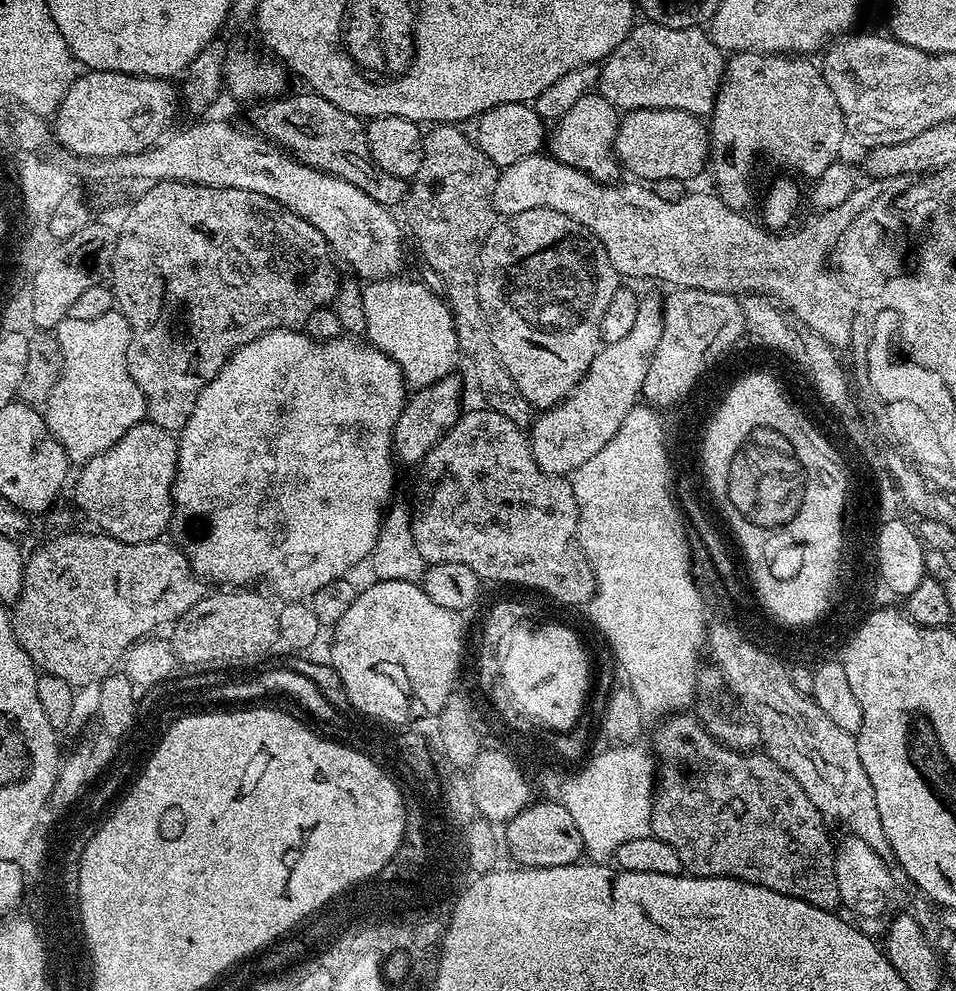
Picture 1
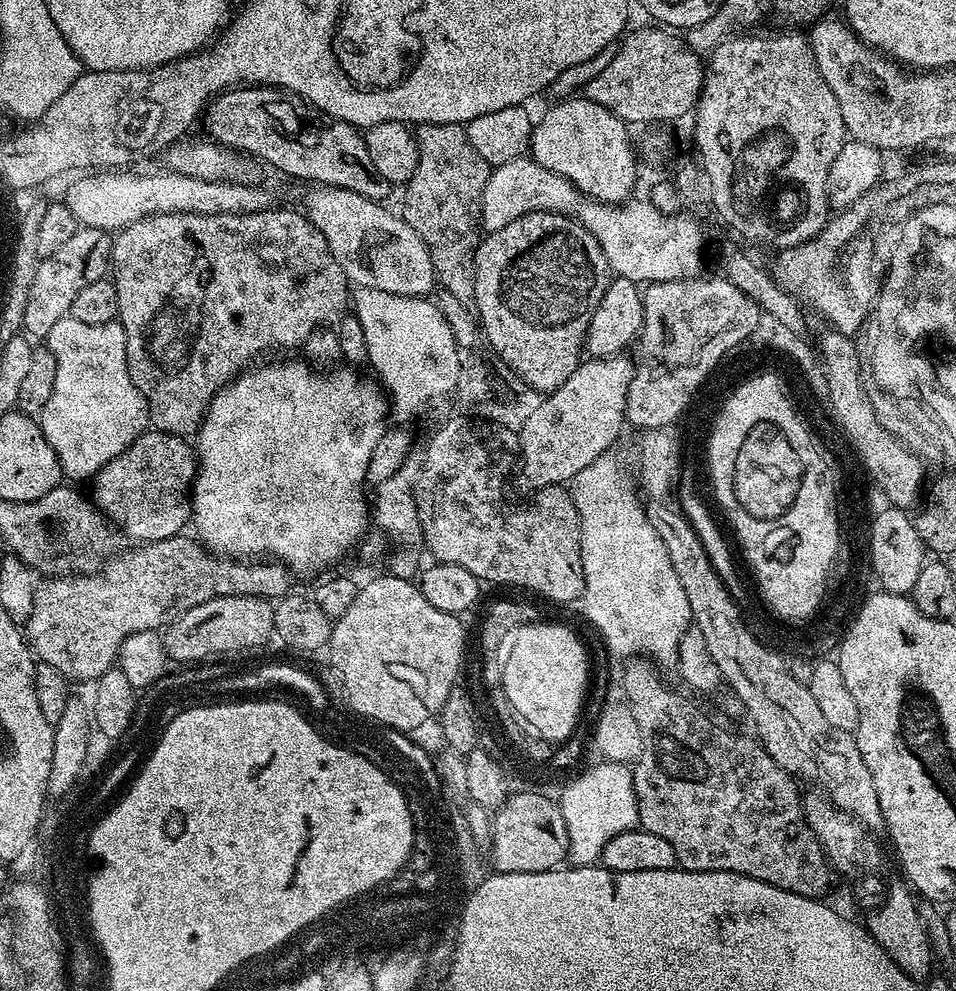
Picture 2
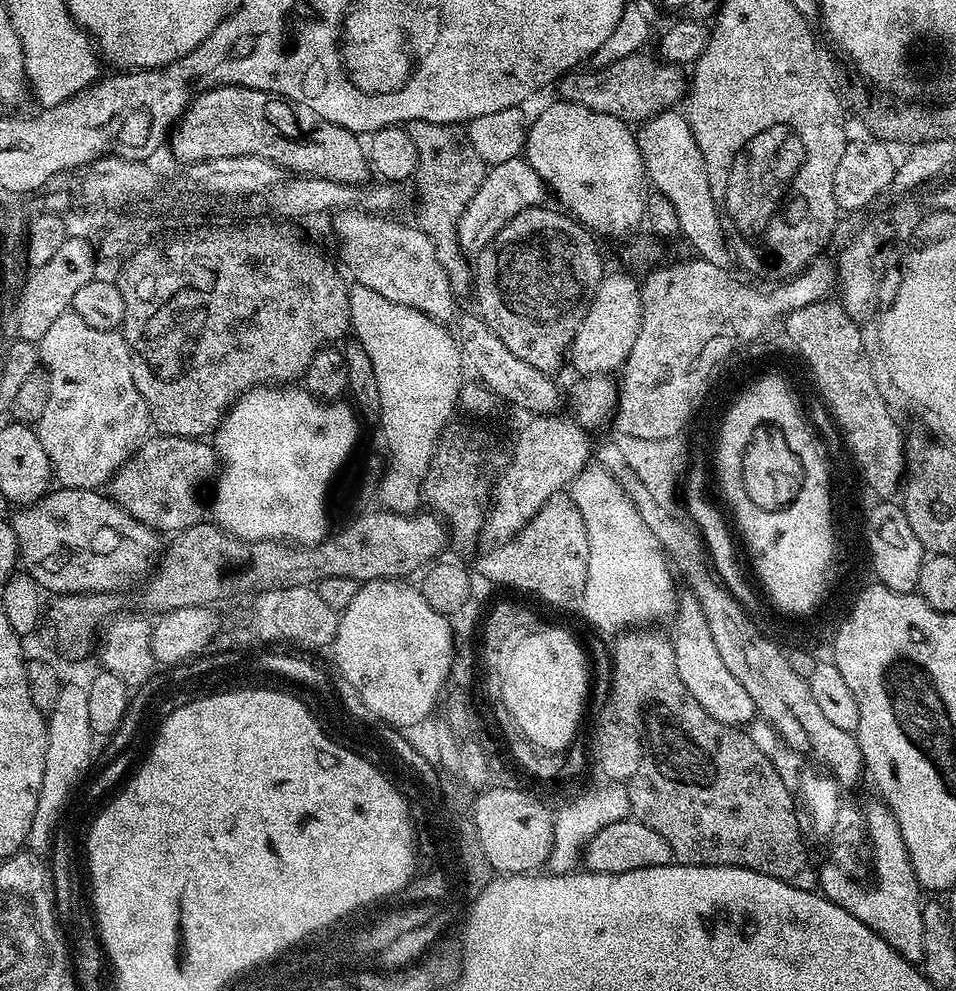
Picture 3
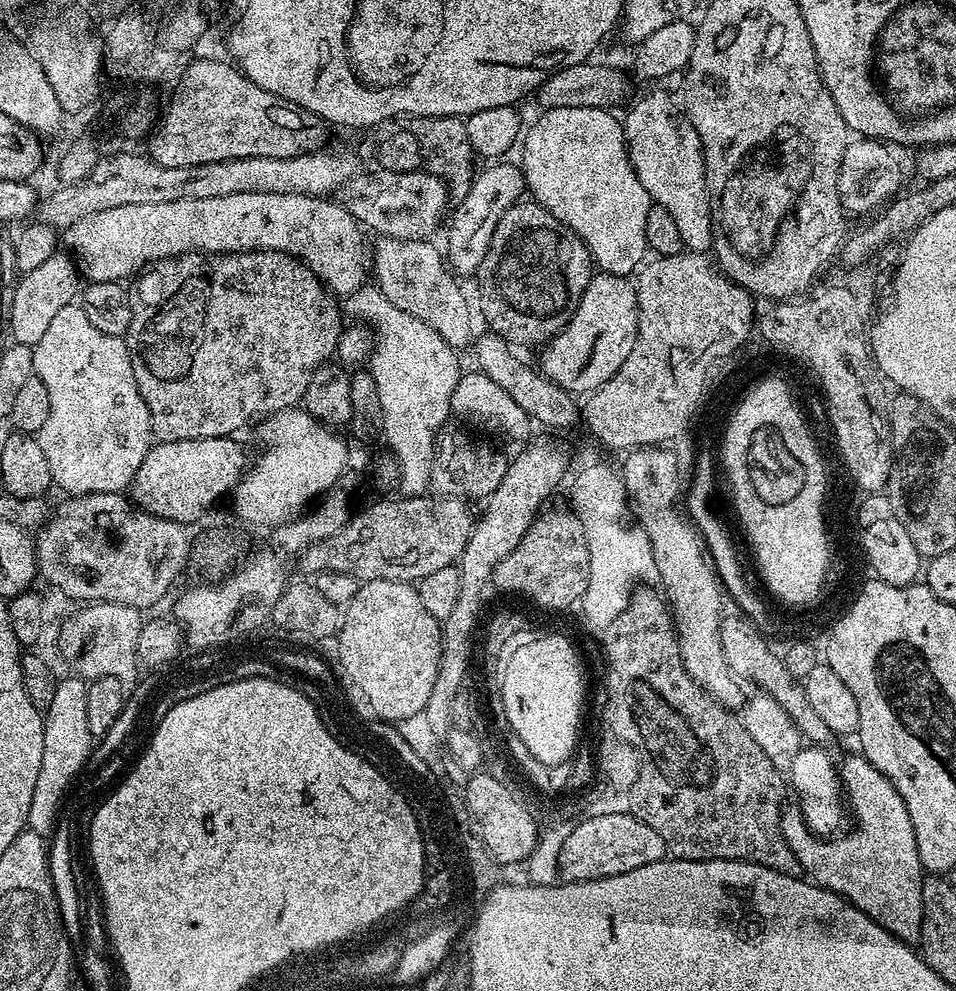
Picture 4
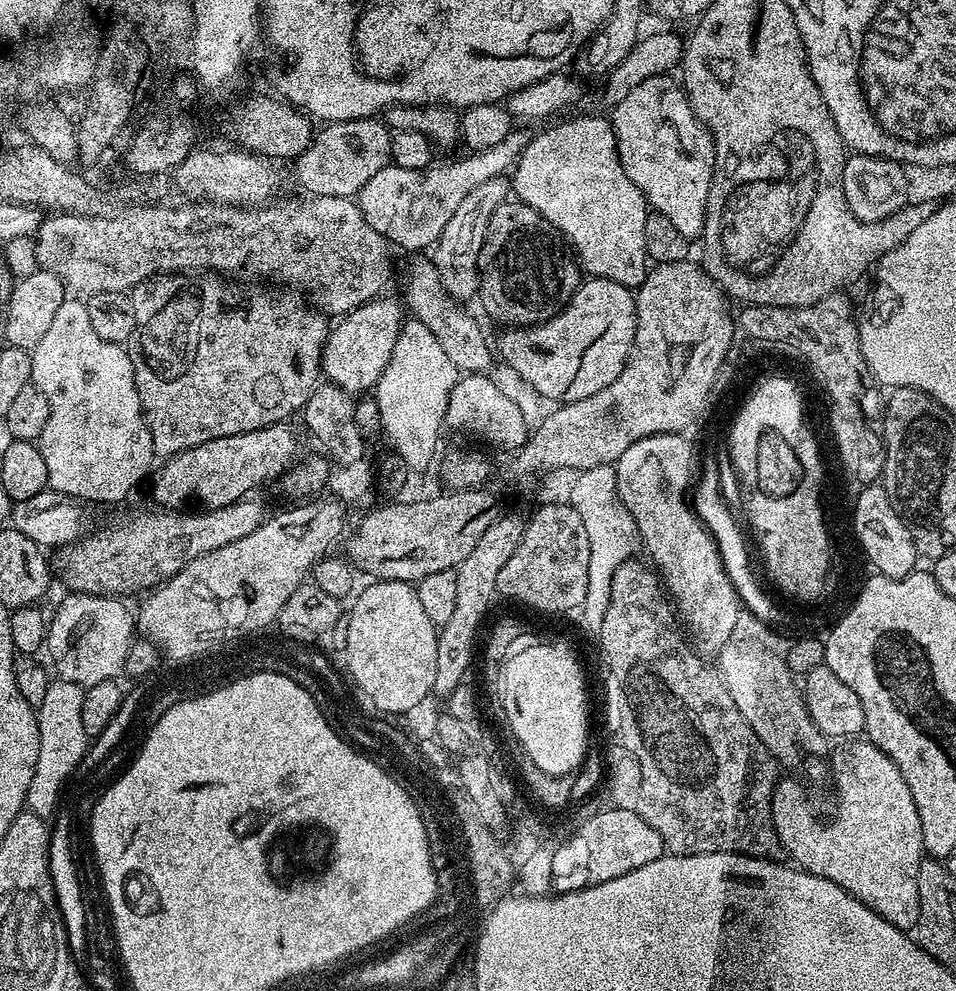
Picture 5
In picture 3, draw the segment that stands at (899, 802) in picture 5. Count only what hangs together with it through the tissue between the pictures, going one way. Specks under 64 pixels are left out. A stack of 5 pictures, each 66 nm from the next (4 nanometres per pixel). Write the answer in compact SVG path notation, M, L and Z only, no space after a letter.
M875 802L866 808L866 836L872 842L872 884L863 884L860 880L848 876L844 868L839 868L836 864L820 864L818 868L818 888L819 891L828 900L832 900L838 906L850 910L858 922L870 926L887 942L890 947L902 958L909 960L911 964L919 965L924 958L924 927L922 926L922 914L924 913L924 904L920 895L922 889L920 883L916 880L914 866L910 862L910 854L906 850L906 844L902 842L902 830L898 830L898 822L894 814L888 809L887 804Z

